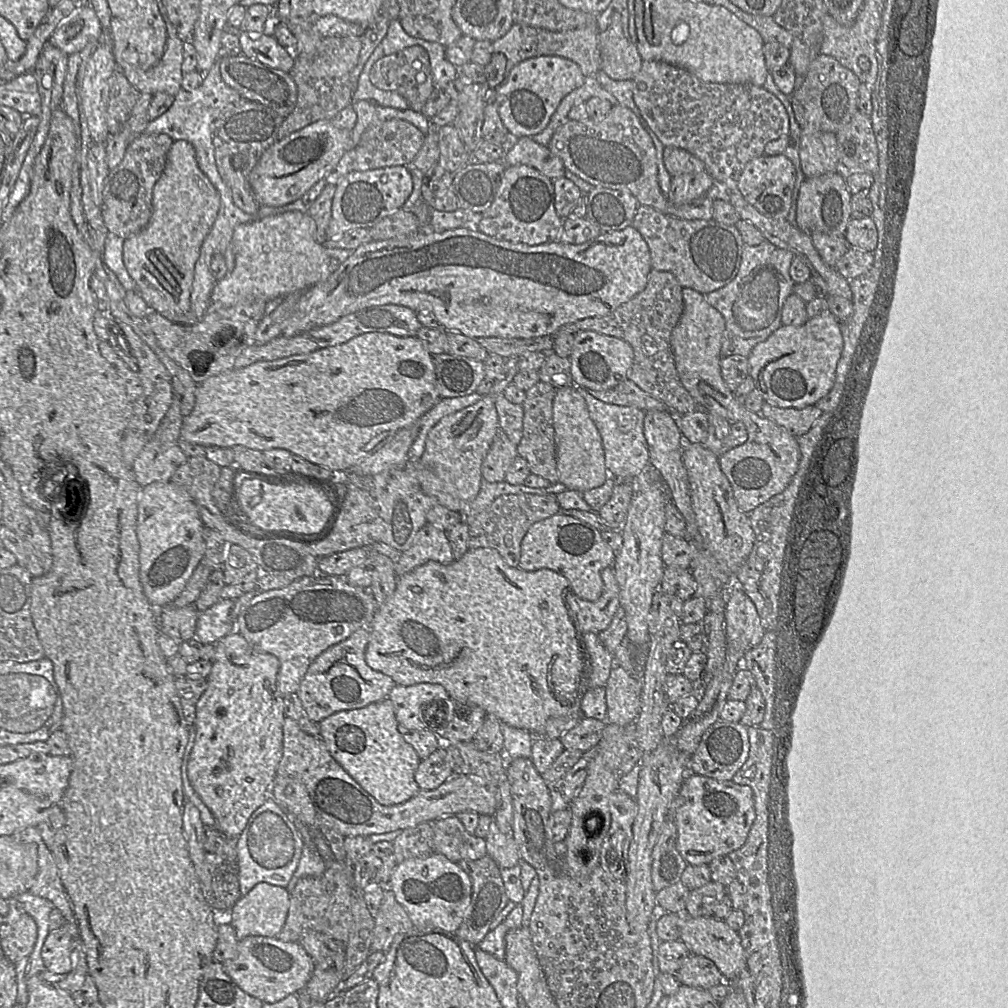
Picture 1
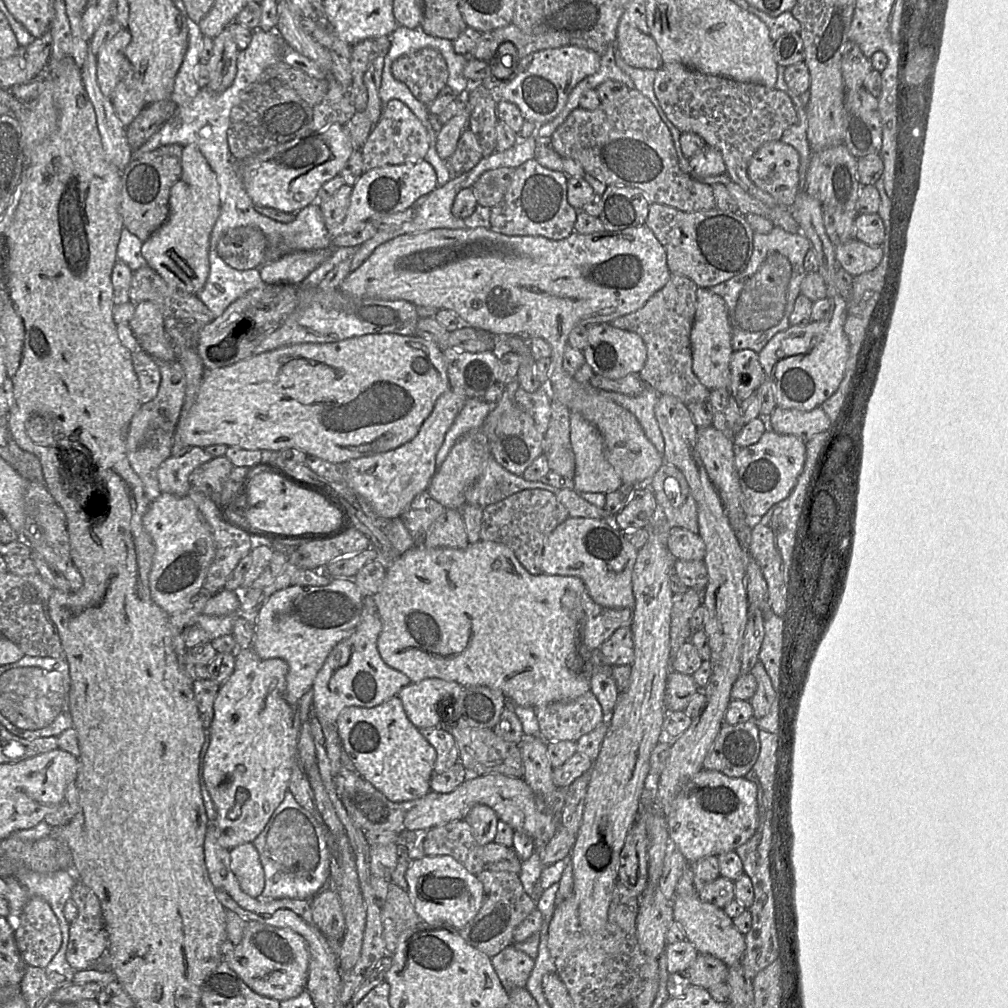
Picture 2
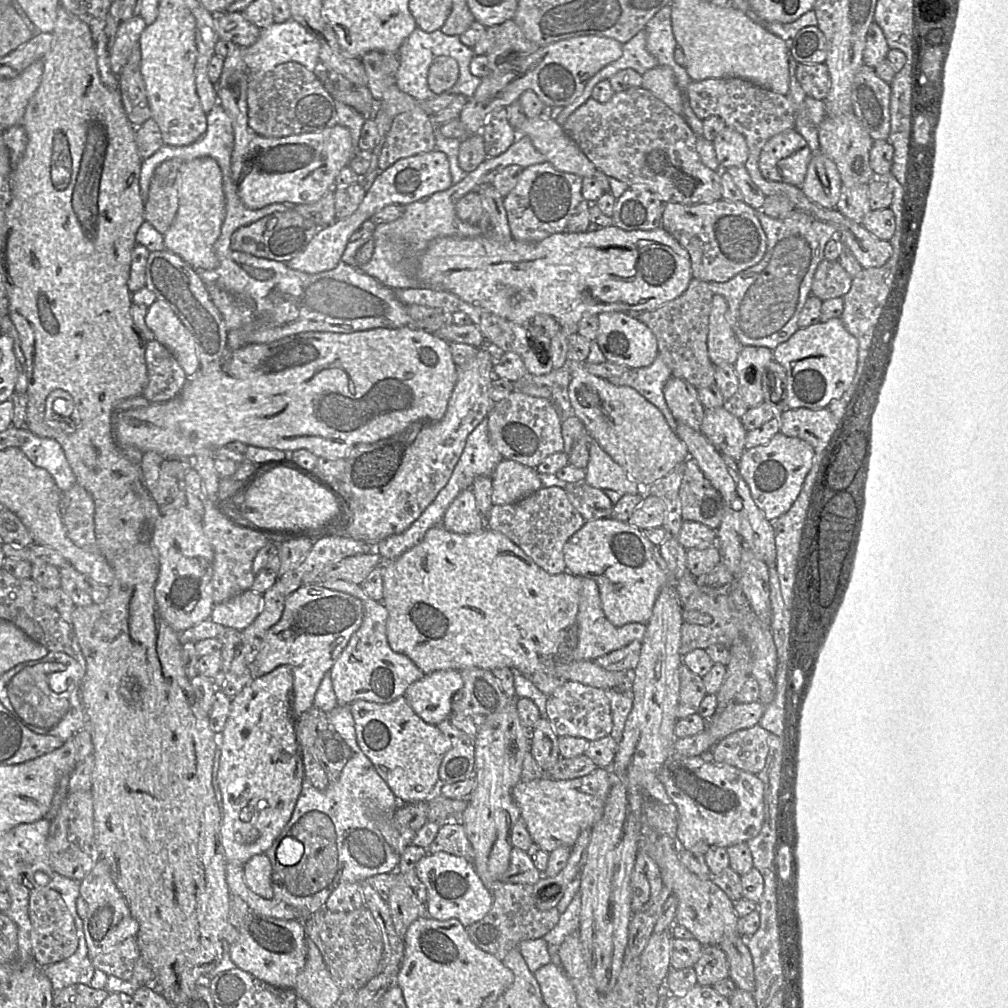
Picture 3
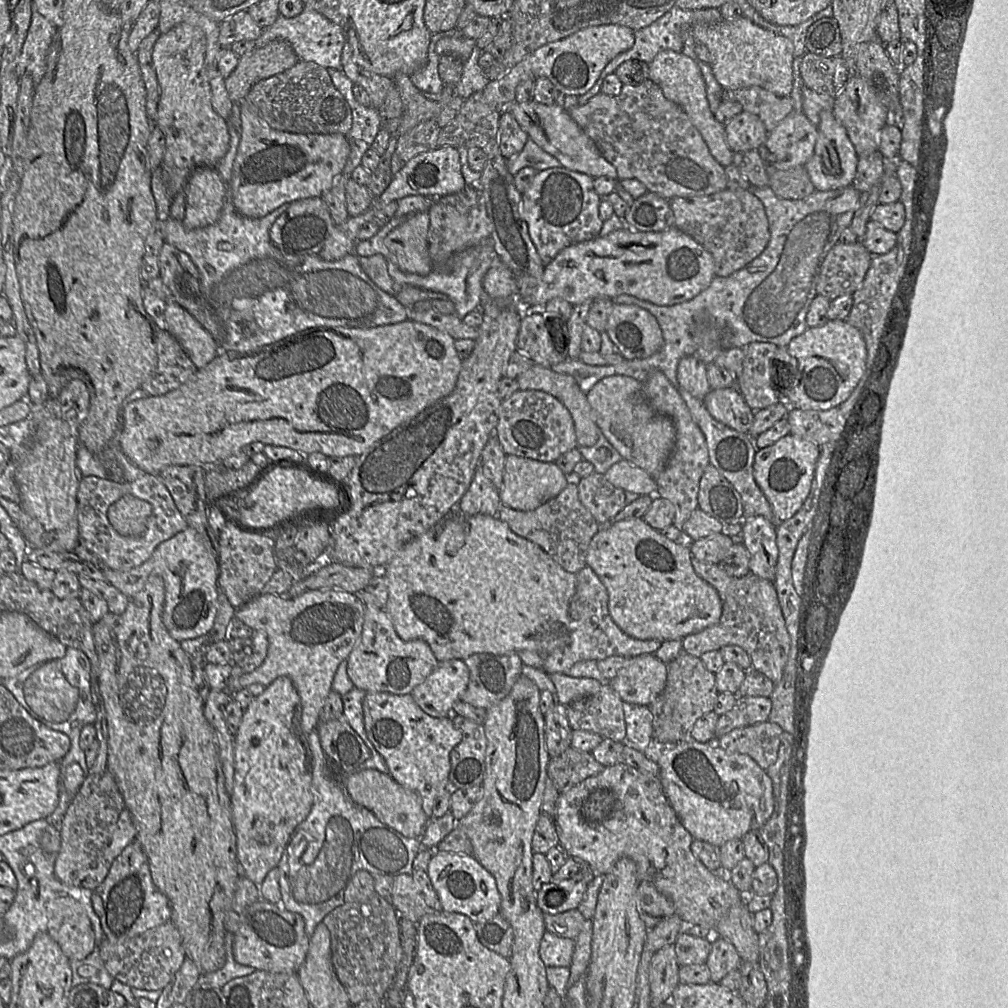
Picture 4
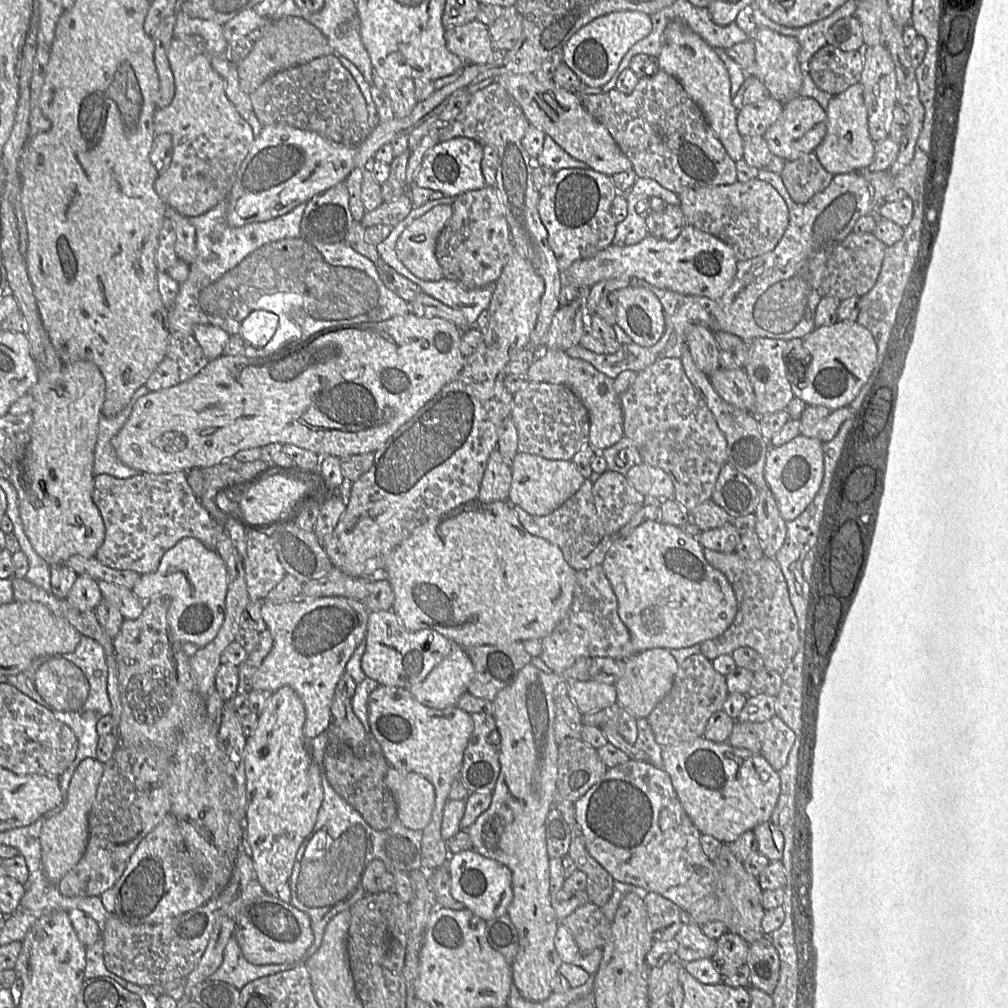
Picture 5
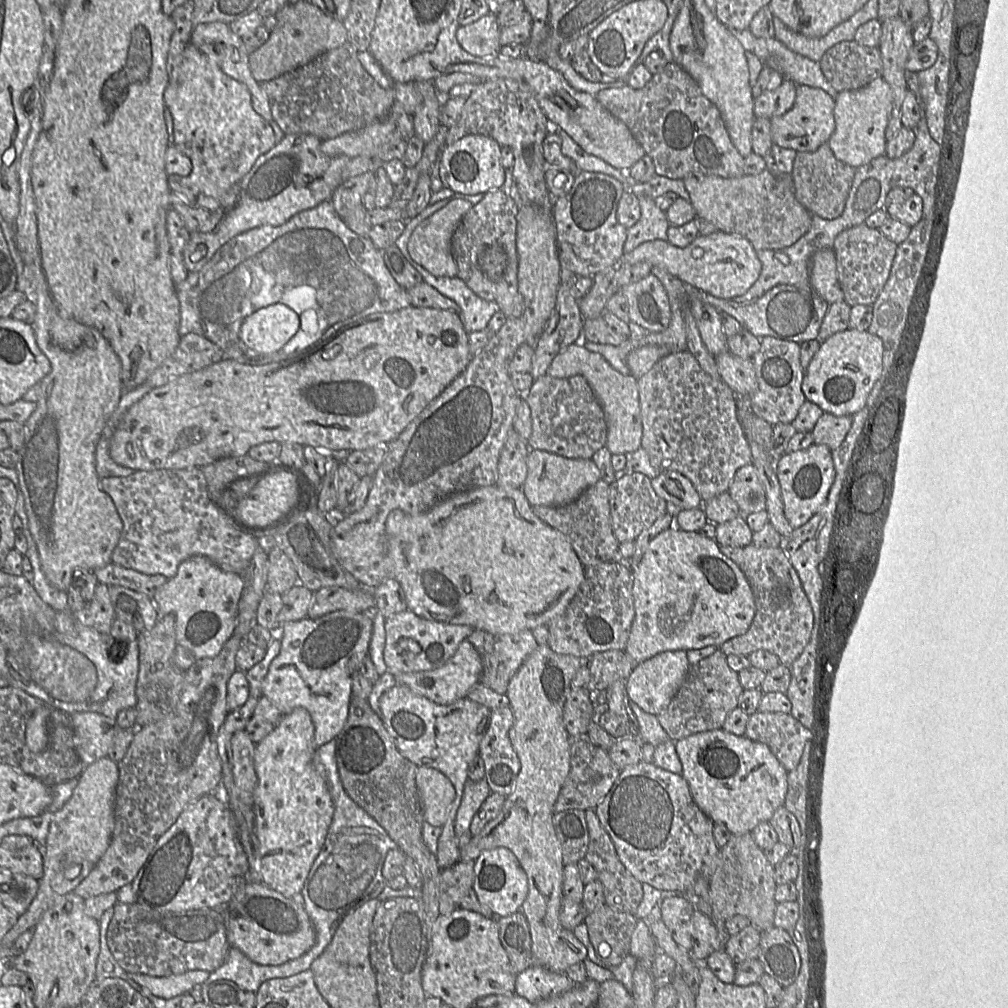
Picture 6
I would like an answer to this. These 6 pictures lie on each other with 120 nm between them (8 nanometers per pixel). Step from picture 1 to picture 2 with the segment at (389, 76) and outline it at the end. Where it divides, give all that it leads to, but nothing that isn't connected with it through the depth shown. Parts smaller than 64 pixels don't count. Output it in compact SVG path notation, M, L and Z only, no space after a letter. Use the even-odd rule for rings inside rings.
M423 48L399 57L391 65L391 73L426 105L446 86L449 76L445 59L433 48Z

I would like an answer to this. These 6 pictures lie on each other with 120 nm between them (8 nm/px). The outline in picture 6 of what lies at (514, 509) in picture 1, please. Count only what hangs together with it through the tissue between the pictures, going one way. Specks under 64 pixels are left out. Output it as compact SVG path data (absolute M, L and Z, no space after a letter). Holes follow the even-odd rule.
M600 479L597 483L588 487L575 501L565 506L533 506L532 510L534 514L544 523L560 531L569 538L573 550L584 567L609 562L618 555L620 543L617 541L611 525L609 484L607 482Z

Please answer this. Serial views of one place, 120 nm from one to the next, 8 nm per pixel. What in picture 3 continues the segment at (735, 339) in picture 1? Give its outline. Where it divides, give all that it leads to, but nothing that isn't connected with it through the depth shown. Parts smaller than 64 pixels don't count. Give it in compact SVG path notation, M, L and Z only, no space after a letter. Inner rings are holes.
M794 209L783 219L774 219L760 210L755 211L766 236L766 250L762 259L727 282L708 283L708 288L713 295L725 299L726 320L741 346L774 350L799 329L798 318L811 295L816 268L824 258L827 242L836 235L836 229L831 224Z

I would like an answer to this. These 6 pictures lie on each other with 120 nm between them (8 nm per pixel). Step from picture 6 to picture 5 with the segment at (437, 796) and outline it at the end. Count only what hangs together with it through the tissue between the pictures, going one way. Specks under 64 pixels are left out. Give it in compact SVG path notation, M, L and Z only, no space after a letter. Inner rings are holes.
M390 767L386 784L397 803L398 820L412 830L423 830L431 821L435 788L422 775Z

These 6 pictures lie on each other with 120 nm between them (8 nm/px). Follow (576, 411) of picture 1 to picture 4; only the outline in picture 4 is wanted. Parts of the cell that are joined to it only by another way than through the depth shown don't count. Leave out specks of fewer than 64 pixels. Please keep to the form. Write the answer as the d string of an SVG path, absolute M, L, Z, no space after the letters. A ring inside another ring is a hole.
M622 459L613 464L605 473L605 478L615 487L638 495L658 497L656 479L645 470Z

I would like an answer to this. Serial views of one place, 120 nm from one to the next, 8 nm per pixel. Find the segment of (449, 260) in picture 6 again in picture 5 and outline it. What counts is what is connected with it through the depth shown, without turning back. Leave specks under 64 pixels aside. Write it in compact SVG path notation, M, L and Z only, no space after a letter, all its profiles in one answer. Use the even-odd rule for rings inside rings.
M450 204L436 206L408 225L398 238L395 248L397 257L415 277L427 281L443 278L435 249L452 213Z

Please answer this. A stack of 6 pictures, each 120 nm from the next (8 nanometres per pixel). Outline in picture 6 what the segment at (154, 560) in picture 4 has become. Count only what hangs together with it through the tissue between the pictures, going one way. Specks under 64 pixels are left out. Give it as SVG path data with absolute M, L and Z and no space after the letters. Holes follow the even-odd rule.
M193 556L180 563L176 575L157 590L152 600L159 616L174 616L177 644L187 648L196 660L213 658L233 634L245 583L242 575L221 569L205 556Z

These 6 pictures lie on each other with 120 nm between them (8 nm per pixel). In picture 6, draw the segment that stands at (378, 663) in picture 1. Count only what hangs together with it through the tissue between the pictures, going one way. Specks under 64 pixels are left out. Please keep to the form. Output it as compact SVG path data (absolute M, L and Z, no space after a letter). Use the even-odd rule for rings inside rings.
M496 485L476 488L449 497L436 504L429 511L418 515L394 510L386 521L386 539L389 578L396 579L401 585L409 611L427 620L453 625L468 625L475 630L484 630L496 635L514 634L525 629L533 630L541 625L547 626L565 611L584 579L585 567L573 550L569 538L544 523L534 514L522 488L502 489Z

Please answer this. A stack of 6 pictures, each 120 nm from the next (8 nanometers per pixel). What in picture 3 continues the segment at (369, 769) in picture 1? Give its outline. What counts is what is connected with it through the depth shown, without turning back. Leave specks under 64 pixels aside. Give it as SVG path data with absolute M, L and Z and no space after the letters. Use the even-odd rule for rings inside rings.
M405 697L387 704L357 700L351 712L358 746L401 803L427 803L433 795L441 795L439 768L451 743L437 725L423 721Z

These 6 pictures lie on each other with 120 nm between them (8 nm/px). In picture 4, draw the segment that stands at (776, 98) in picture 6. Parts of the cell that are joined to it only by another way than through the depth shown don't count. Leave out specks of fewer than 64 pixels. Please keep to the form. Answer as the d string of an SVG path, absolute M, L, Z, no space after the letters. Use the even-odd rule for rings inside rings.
M743 111L725 125L725 134L729 148L736 153L758 149L769 132L757 115Z

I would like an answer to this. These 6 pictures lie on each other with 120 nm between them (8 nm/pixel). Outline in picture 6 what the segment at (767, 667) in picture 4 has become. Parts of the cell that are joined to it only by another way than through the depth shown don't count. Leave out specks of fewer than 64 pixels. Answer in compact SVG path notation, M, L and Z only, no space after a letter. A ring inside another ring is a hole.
M750 543L743 547L723 545L720 551L737 564L748 580L754 597L755 615L745 633L725 641L718 650L727 656L748 656L756 650L766 650L775 654L780 664L790 666L809 641L814 615L800 578L784 549L781 546L757 547Z

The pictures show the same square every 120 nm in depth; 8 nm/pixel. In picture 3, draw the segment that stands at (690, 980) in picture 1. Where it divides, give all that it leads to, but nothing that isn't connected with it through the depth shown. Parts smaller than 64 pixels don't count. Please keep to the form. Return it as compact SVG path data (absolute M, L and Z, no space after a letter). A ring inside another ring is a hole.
M719 945L704 946L693 968L697 976L697 985L713 986L729 977L726 954Z

